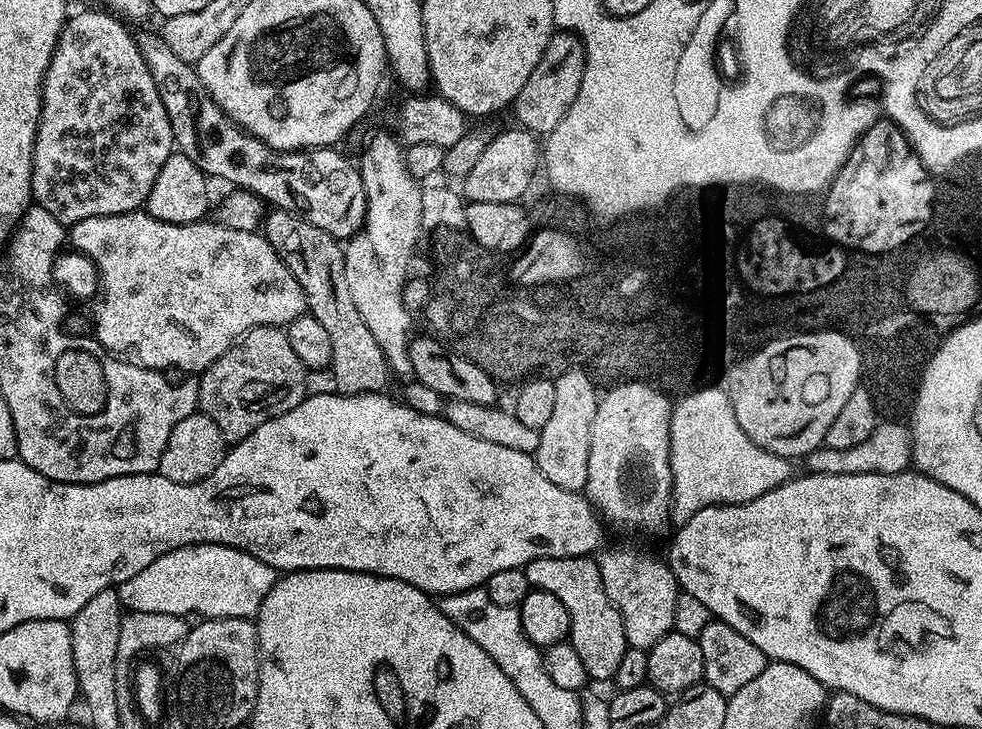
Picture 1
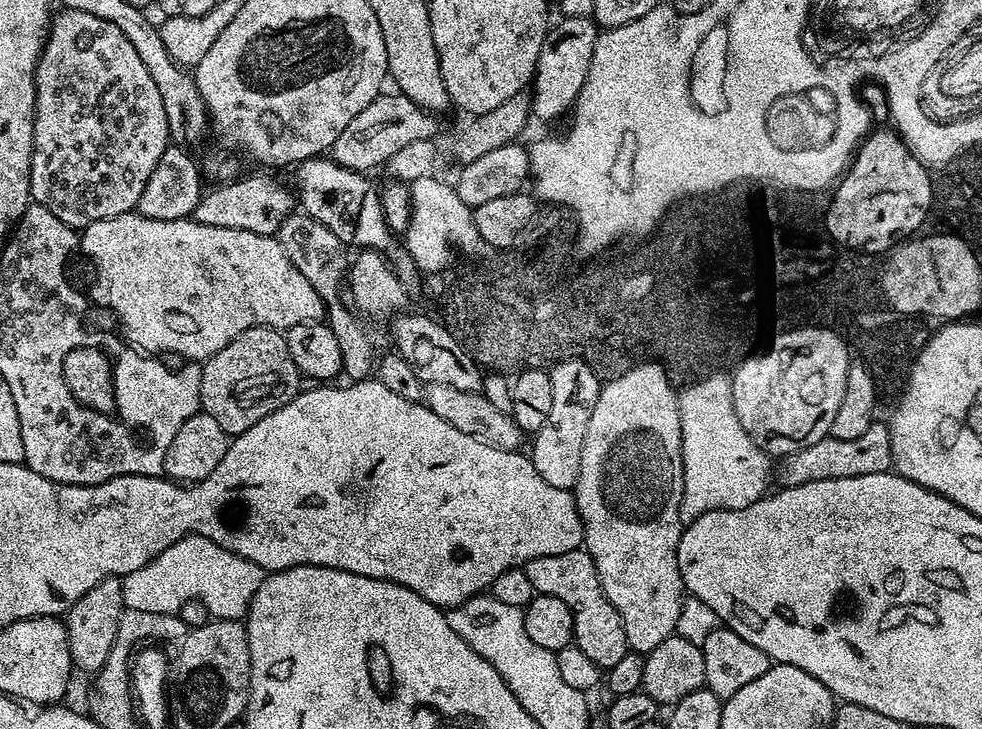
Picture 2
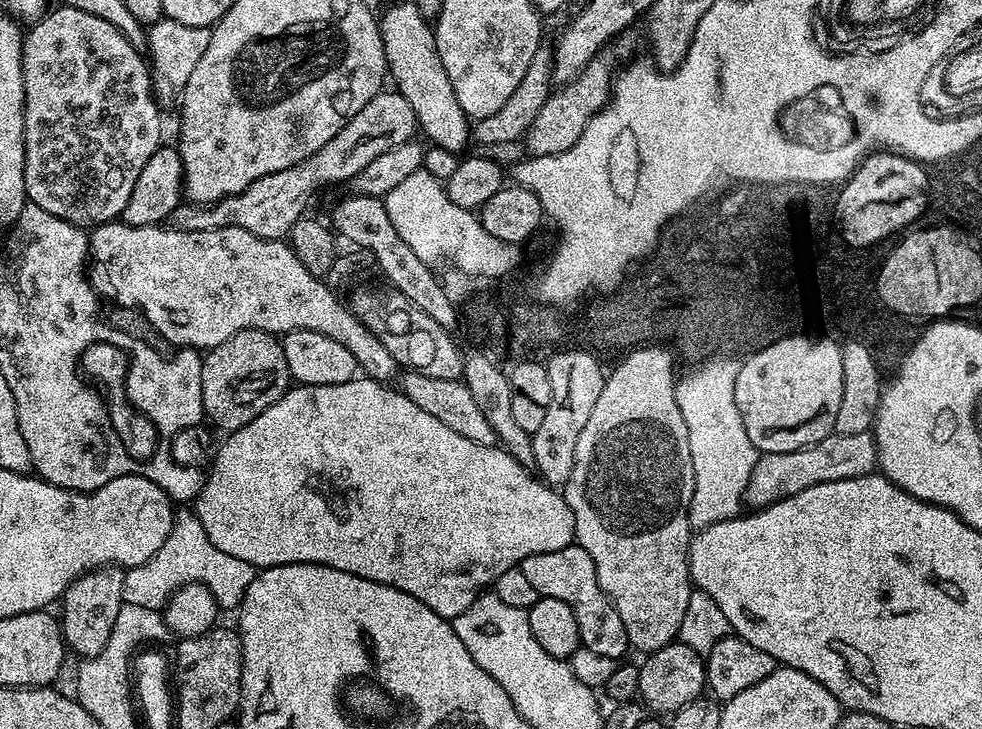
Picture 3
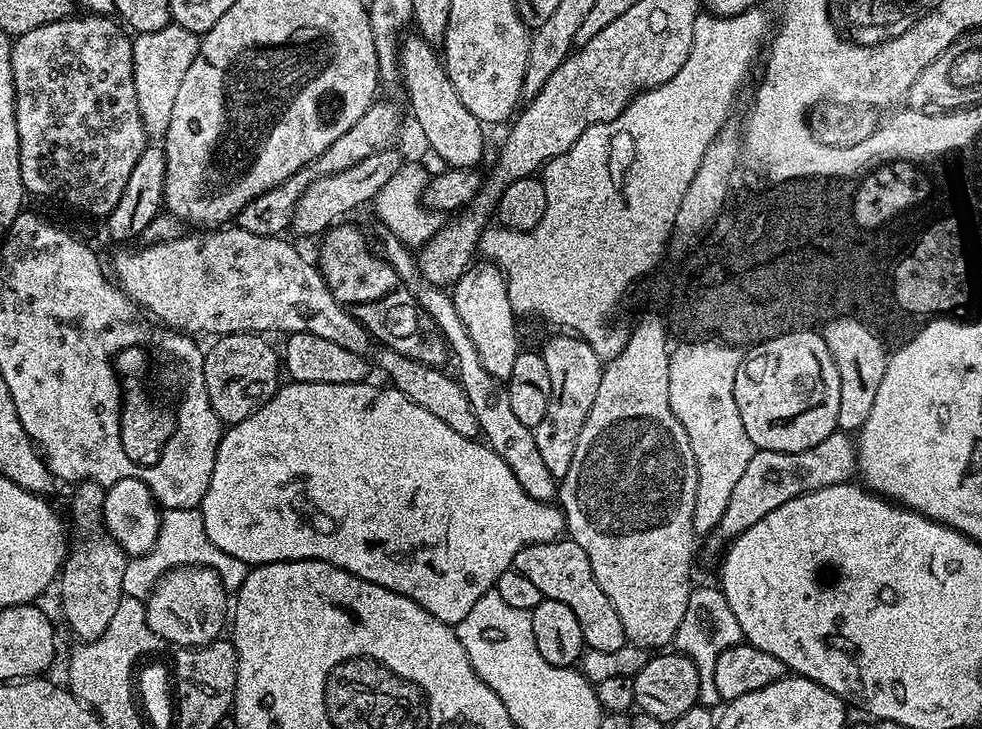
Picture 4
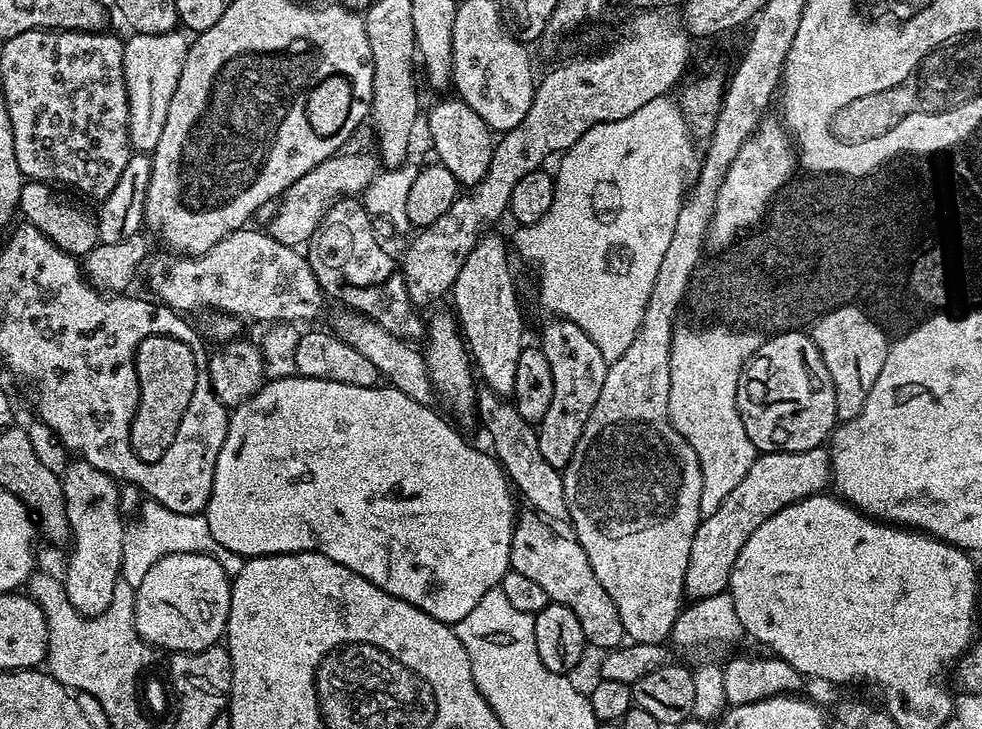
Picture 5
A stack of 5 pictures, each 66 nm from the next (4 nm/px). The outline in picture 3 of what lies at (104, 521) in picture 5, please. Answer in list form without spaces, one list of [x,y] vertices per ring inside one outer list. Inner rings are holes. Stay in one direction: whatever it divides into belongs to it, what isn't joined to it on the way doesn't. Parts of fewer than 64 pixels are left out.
[[[115,566],[94,568],[84,573],[65,590],[62,597],[64,616],[59,617],[64,643],[80,655],[80,658],[96,656],[110,642],[114,622],[118,622],[118,610],[125,604],[122,598],[122,582],[125,569]]]

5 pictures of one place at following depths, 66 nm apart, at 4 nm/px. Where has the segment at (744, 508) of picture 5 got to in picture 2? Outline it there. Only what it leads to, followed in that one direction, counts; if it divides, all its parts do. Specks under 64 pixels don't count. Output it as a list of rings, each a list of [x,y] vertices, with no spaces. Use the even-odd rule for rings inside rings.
[[[872,423],[870,430],[853,440],[824,436],[814,446],[779,457],[774,480],[780,488],[802,486],[806,482],[822,482],[826,478],[858,478],[858,474],[882,474],[892,468],[892,439],[884,424]]]

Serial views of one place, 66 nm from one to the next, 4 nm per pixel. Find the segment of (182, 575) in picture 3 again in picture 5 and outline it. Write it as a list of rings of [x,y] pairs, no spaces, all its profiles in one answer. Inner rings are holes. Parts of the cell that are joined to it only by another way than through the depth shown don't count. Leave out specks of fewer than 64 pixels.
[[[145,499],[132,519],[124,526],[124,549],[120,567],[123,583],[129,584],[129,589],[135,590],[150,568],[166,555],[209,555],[210,558],[216,559],[232,578],[242,570],[245,557],[234,554],[234,550],[226,550],[226,546],[222,546],[222,542],[218,542],[214,534],[210,534],[207,515],[178,514],[174,510],[166,510],[166,506],[162,506],[156,500]]]

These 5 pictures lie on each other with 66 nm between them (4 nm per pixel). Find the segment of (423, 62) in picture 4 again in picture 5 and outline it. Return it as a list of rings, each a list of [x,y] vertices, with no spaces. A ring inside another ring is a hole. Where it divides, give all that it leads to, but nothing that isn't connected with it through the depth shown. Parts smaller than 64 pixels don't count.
[[[459,98],[440,100],[428,112],[428,136],[432,139],[432,148],[436,151],[435,159],[462,186],[471,186],[482,182],[486,170],[492,161],[494,147],[494,133],[491,128],[466,106],[466,102]]]

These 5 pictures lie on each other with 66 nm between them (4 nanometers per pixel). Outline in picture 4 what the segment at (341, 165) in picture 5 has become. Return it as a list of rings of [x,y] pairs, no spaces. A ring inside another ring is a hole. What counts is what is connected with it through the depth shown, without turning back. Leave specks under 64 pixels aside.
[[[395,147],[382,150],[381,153],[372,154],[360,162],[342,170],[341,173],[330,174],[328,177],[319,177],[316,181],[306,186],[305,193],[298,198],[297,208],[294,210],[291,231],[296,231],[300,236],[316,236],[329,231],[347,212],[360,208],[363,204],[371,205],[376,199],[378,190],[398,174],[402,157],[395,152]]]

